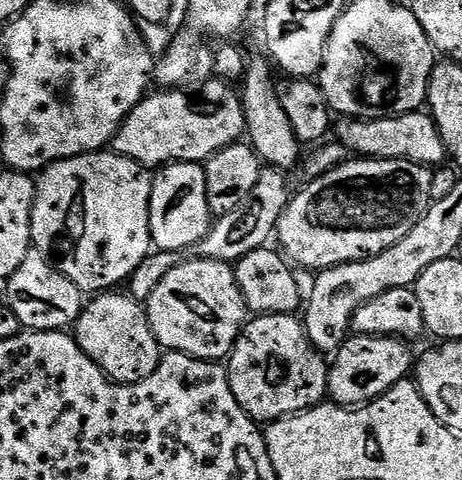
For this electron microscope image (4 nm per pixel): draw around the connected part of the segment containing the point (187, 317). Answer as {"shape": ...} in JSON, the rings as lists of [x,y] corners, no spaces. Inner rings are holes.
{"shape":[[[204,257],[184,259],[180,265],[173,267],[169,275],[165,275],[161,283],[157,283],[153,295],[145,302],[145,308],[149,327],[164,350],[216,363],[230,358],[235,340],[242,333],[249,317],[247,304],[241,295],[241,287],[237,287],[234,268],[226,261],[214,261]]]}

